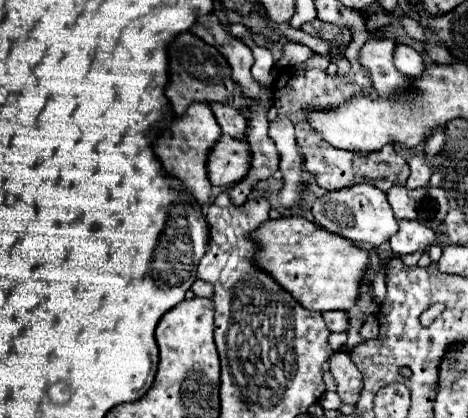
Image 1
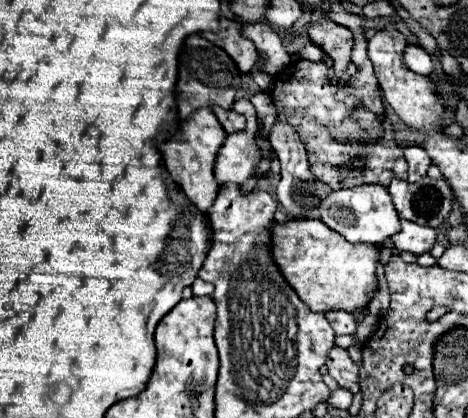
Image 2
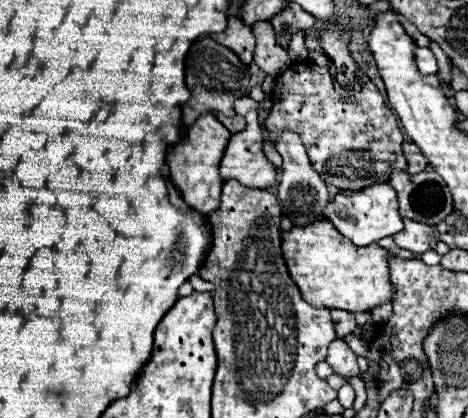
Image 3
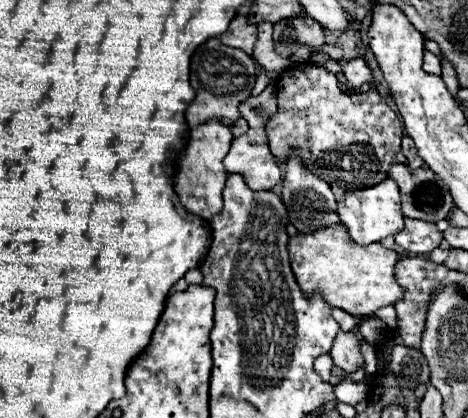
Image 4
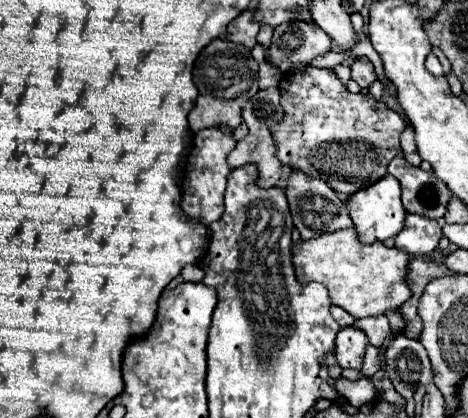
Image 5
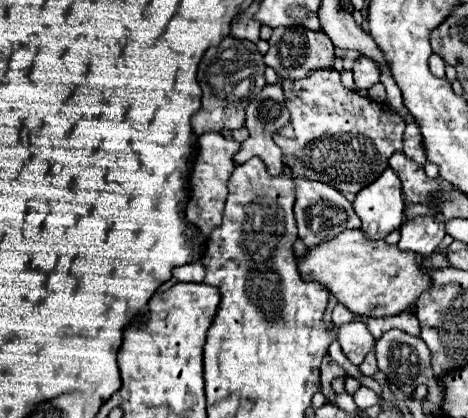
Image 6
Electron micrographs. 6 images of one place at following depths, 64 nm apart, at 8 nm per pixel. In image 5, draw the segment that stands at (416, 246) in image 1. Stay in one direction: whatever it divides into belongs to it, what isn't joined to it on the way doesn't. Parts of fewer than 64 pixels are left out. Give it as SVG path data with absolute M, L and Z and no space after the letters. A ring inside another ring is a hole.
M408 214L404 228L396 236L396 248L412 256L430 256L438 248L440 238L442 238L442 228L436 220Z

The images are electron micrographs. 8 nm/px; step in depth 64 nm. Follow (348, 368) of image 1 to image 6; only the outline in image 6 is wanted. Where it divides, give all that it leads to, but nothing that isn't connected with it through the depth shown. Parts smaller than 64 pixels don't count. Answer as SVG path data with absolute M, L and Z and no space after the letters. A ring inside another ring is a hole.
M356 316L352 322L340 326L336 338L338 338L340 346L342 346L342 352L356 366L374 348L374 336L370 334L364 318L360 318L360 316Z

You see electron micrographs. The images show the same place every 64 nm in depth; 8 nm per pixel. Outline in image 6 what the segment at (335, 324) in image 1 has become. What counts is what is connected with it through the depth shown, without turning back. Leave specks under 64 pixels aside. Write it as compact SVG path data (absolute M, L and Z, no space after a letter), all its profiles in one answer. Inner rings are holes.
M336 304L334 314L332 314L332 322L334 322L336 326L342 326L342 324L346 324L346 322L352 322L352 318L354 318L354 314L352 314L344 304Z

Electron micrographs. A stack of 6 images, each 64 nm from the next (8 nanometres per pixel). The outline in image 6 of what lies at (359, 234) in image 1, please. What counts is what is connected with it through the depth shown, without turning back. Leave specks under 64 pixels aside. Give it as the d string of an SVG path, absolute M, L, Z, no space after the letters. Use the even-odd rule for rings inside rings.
M386 168L376 182L362 188L356 194L354 208L368 238L378 240L388 232L398 230L404 222L404 196L396 172Z

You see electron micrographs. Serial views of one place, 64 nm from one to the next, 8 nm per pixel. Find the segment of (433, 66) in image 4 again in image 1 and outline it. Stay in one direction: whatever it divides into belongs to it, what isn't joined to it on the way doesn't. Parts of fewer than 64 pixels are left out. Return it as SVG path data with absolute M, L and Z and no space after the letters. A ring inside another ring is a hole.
M398 44L398 48L396 48L396 68L400 68L400 72L404 72L404 74L420 78L426 72L426 62L424 62L422 54L418 50L414 50L412 46Z

